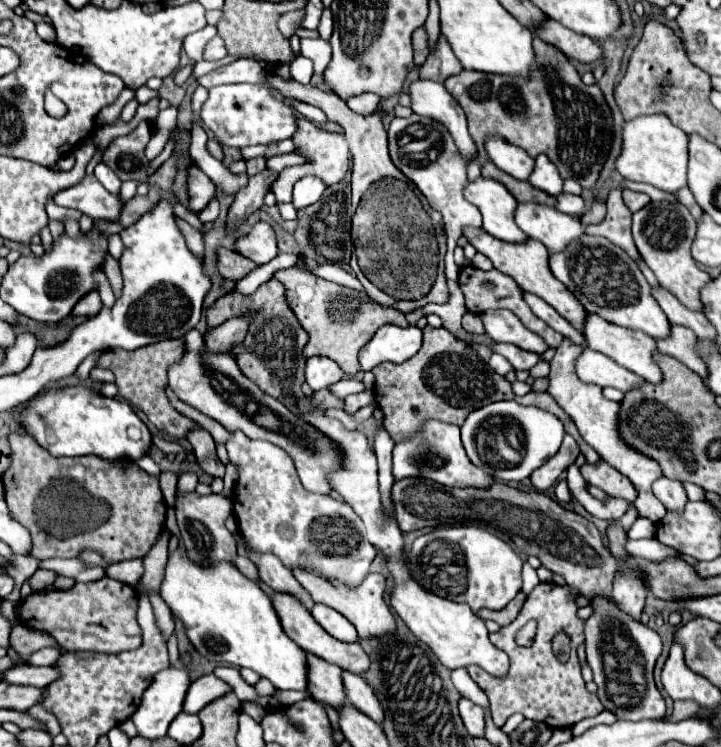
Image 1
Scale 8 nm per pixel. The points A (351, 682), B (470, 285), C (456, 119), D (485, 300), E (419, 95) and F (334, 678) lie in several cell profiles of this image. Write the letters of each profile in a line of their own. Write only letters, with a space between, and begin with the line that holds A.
A
B D
C E
F

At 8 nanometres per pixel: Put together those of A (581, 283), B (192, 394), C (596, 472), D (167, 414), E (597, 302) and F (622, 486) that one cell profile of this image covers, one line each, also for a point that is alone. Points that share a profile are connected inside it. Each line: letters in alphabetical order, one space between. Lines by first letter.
A E
B
C F
D

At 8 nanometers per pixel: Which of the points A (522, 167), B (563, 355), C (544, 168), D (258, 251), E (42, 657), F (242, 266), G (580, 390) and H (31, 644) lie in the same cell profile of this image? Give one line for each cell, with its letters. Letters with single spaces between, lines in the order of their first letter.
A
B G
C
D
E
F
H

